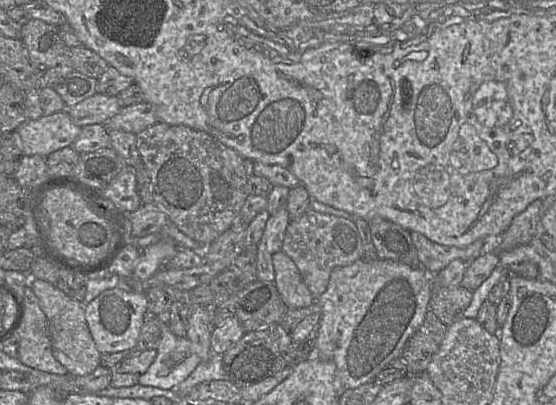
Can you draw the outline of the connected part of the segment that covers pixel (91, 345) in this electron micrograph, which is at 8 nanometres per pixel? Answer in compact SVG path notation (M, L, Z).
M30 278L29 286L47 318L54 358L67 369L69 375L85 376L93 372L100 366L101 353L89 333L85 306L44 280Z

